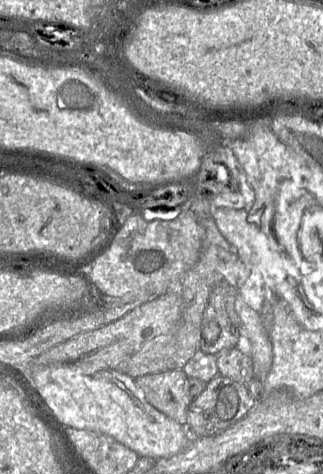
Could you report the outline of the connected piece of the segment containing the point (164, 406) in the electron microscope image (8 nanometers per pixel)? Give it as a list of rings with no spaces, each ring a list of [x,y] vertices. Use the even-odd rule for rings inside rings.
[[[182,369],[143,375],[135,381],[155,409],[181,425],[186,424],[186,414],[192,399],[188,377]]]

